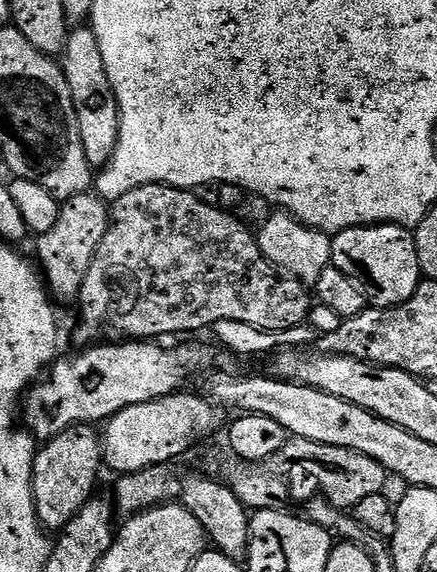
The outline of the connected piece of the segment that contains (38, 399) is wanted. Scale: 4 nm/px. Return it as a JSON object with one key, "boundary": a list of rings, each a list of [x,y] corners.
{"boundary":[[[126,339],[121,343],[110,343],[114,345],[102,344],[106,343],[83,348],[86,350],[74,358],[59,356],[44,376],[26,390],[20,417],[26,420],[25,428],[39,442],[45,443],[73,425],[102,423],[124,407],[179,392],[189,373],[201,374],[209,370],[214,361],[206,345],[178,345],[175,349],[165,349],[154,339]]]}

